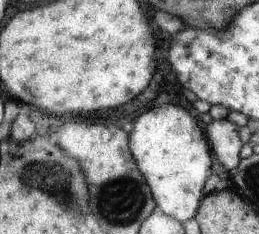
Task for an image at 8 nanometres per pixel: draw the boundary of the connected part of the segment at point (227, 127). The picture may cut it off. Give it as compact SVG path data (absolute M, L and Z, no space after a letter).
M226 117L221 120L212 120L204 131L207 131L207 139L211 142L218 161L231 174L231 169L238 168L241 162L242 141L240 141L238 126Z

